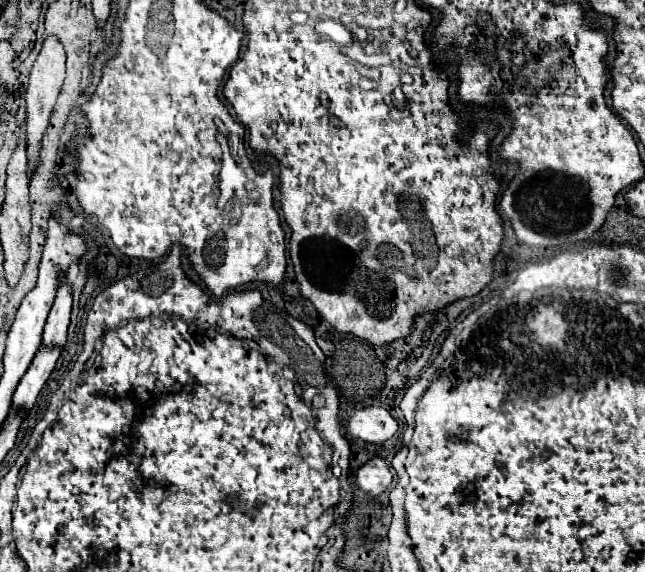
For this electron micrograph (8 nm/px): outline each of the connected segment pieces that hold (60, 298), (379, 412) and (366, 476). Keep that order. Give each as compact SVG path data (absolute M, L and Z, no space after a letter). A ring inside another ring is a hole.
M60 277L58 295L44 325L44 335L42 335L44 347L64 347L66 329L70 323L70 309L72 309L72 291L70 285L66 283L66 277Z
M368 407L356 411L348 421L348 431L352 437L368 443L384 443L398 429L398 423L384 407Z
M374 457L358 469L356 483L364 493L378 497L380 493L384 493L390 487L392 473L390 473L390 469L382 457Z

